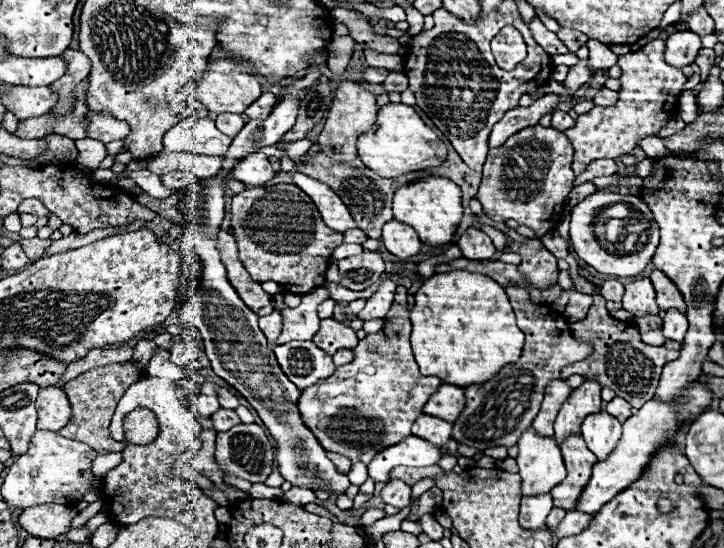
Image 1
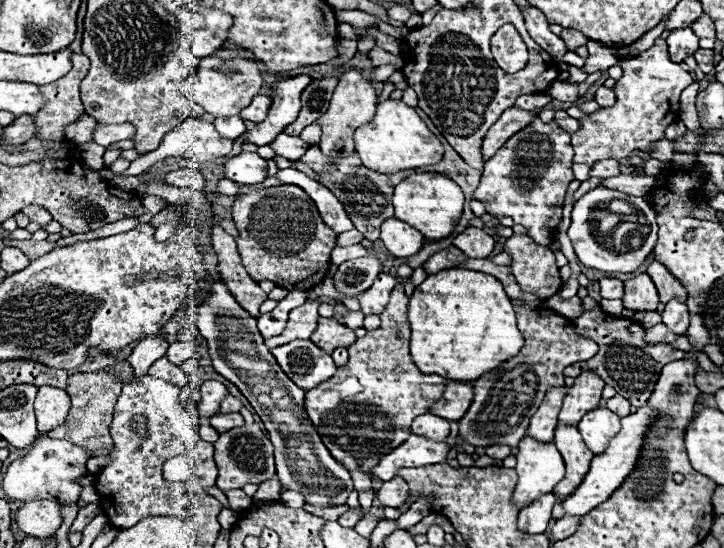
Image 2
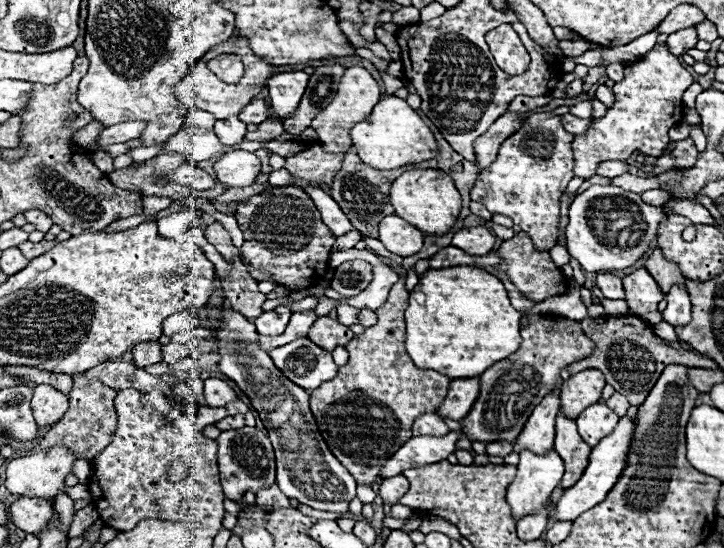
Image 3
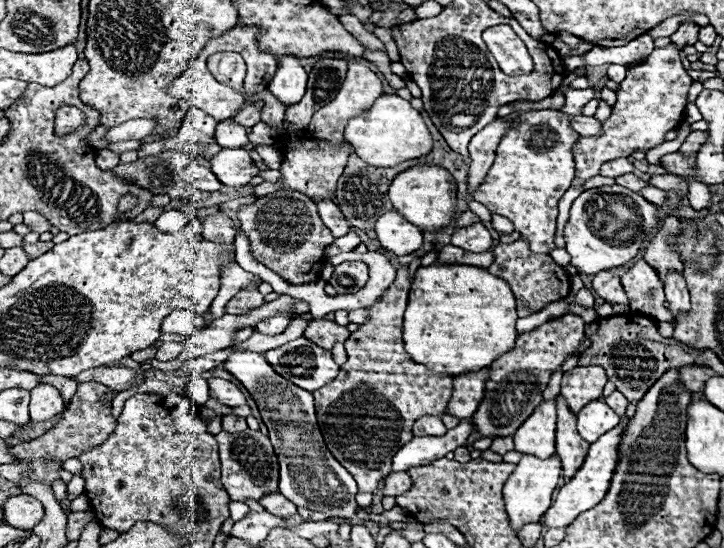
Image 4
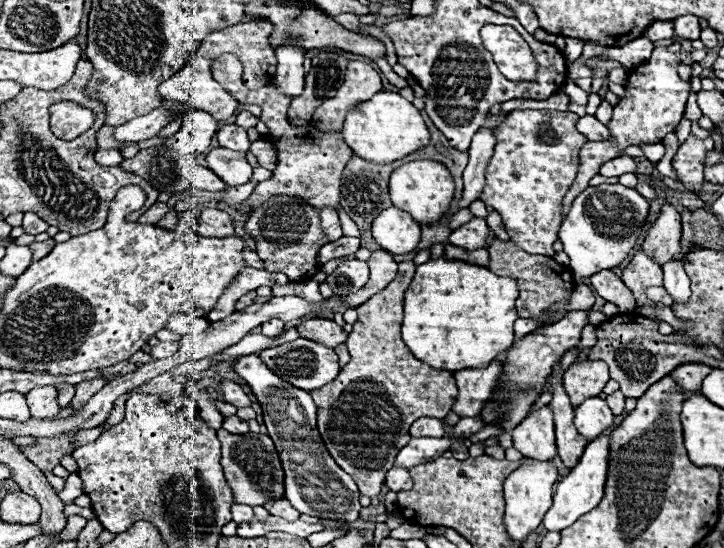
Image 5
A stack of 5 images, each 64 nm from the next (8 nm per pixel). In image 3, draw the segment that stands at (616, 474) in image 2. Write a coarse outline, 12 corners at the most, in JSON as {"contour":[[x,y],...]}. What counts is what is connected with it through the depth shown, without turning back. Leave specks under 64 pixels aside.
{"contour":[[634,420],[592,448],[588,466],[550,510],[572,522],[606,498],[624,470]]}

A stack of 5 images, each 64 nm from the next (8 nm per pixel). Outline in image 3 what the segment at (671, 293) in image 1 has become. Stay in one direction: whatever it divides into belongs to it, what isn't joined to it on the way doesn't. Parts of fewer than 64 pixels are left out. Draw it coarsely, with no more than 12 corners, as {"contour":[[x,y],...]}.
{"contour":[[652,248],[646,268],[666,294],[674,284],[684,286],[678,264]]}

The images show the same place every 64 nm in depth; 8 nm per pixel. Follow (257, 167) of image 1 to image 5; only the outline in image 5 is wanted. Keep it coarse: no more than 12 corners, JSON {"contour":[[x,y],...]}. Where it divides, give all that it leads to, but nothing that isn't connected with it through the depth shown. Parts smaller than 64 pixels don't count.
{"contour":[[214,148],[208,168],[226,186],[246,184],[252,166],[244,152]]}

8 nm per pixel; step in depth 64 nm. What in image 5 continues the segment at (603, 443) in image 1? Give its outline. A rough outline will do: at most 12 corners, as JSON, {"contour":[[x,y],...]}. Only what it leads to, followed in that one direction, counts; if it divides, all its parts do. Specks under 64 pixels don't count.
{"contour":[[588,398],[574,408],[574,426],[588,440],[614,422],[606,400]]}

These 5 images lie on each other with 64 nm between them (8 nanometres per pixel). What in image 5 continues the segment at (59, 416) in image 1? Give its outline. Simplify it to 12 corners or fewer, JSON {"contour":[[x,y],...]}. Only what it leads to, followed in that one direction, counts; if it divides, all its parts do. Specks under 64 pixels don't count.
{"contour":[[54,386],[26,392],[32,418],[60,412]]}

